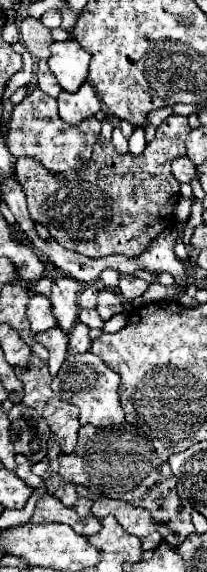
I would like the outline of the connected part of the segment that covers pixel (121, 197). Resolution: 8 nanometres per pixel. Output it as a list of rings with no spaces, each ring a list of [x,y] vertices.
[[[170,115],[156,129],[156,137],[146,145],[144,153],[116,153],[110,139],[100,139],[94,145],[92,161],[84,169],[74,169],[68,173],[48,173],[38,161],[18,159],[16,161],[16,177],[26,193],[28,211],[34,223],[44,225],[50,231],[50,237],[66,249],[72,249],[86,257],[106,257],[106,255],[126,255],[136,257],[144,253],[152,239],[156,239],[168,225],[174,223],[174,205],[180,197],[180,183],[170,171],[172,157],[184,155],[184,139],[190,131],[188,117]]]

